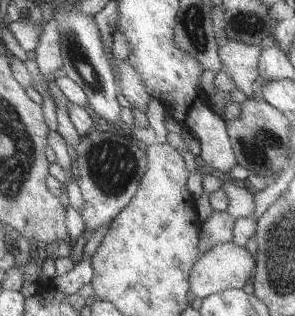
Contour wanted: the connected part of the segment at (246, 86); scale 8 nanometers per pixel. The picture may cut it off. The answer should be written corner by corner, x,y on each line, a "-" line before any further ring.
226,41
220,49
224,69
234,79
236,89
240,89
248,99
258,97
256,81
260,77
260,59
264,45
248,45
240,41

